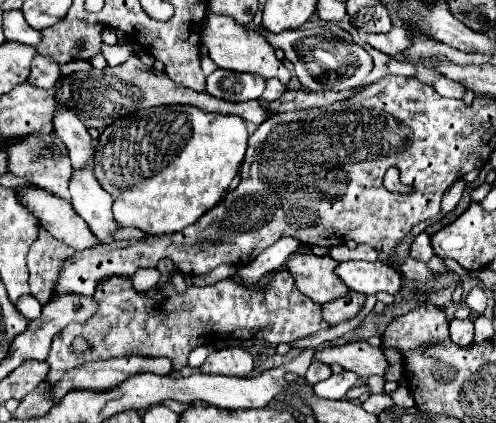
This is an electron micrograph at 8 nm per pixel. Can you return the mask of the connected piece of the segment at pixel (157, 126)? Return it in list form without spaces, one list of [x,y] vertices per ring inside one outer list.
[[[166,105],[140,109],[108,125],[96,145],[94,175],[114,197],[114,221],[122,227],[136,227],[146,235],[166,235],[196,223],[208,209],[222,201],[230,181],[238,173],[248,143],[246,123],[240,117],[204,113],[192,105]]]

